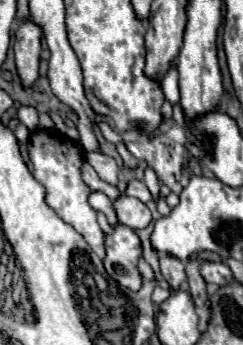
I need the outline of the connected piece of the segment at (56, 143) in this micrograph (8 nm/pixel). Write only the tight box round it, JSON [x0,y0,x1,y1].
[28,129,106,259]

